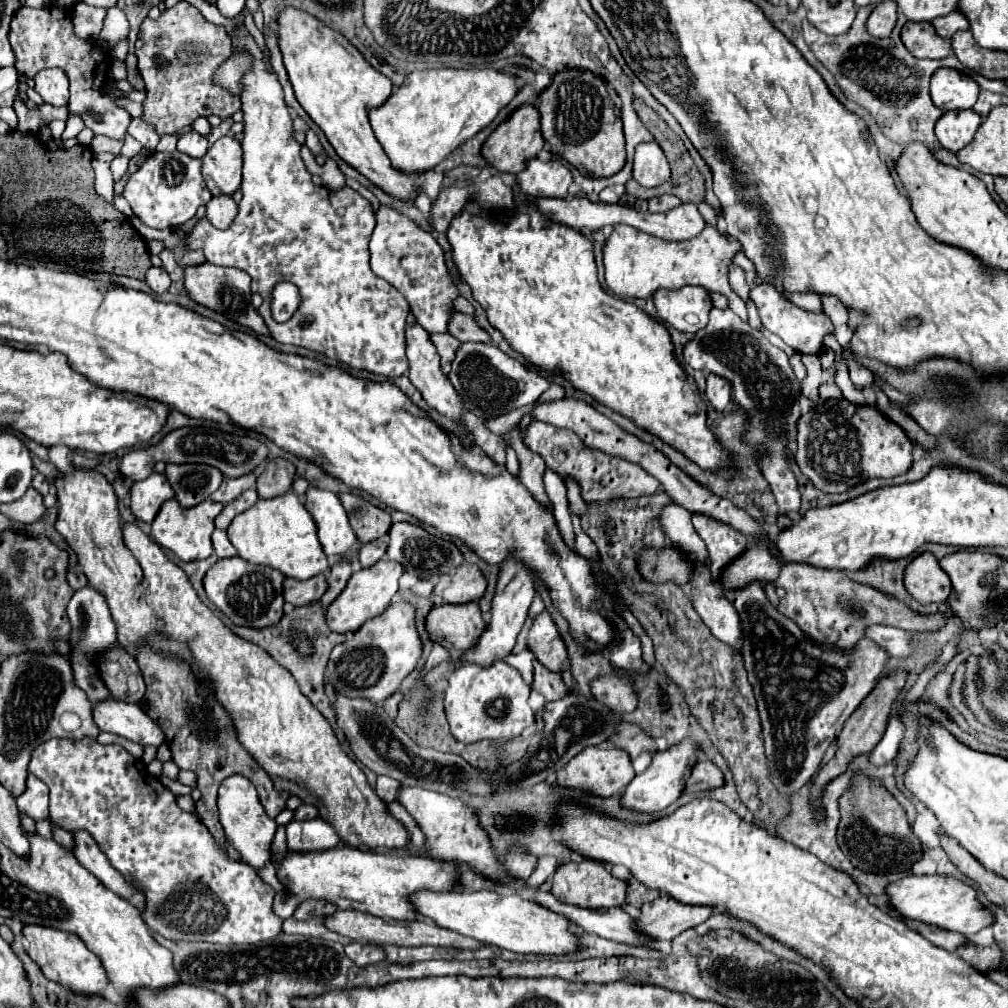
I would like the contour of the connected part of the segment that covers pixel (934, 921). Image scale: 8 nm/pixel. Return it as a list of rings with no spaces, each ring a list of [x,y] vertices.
[[[907,875],[891,883],[887,893],[891,897],[889,903],[903,917],[911,917],[949,931],[957,931],[965,937],[971,937],[995,923],[993,911],[979,901],[977,891],[971,885],[955,879],[953,875]]]

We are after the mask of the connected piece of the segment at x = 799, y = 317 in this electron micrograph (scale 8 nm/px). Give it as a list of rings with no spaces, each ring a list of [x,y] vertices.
[[[759,285],[751,289],[751,299],[759,309],[759,317],[765,329],[779,335],[789,347],[793,347],[799,353],[819,353],[823,349],[823,335],[833,331],[831,321],[827,315],[819,315],[807,309],[801,309],[789,301],[785,301],[775,289],[769,289],[769,285]]]

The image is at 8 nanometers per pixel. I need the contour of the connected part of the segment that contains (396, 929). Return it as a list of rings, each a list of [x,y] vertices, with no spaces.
[[[337,911],[329,917],[325,917],[325,925],[331,931],[337,931],[343,937],[349,937],[353,941],[359,943],[373,943],[373,945],[399,945],[399,947],[419,947],[425,943],[461,943],[461,945],[443,945],[443,947],[457,947],[457,949],[481,949],[485,947],[481,941],[473,941],[471,937],[461,937],[461,933],[453,933],[451,929],[443,929],[431,921],[415,921],[409,925],[401,925],[401,921],[387,921],[381,917],[375,917],[371,913],[363,913],[363,911]]]

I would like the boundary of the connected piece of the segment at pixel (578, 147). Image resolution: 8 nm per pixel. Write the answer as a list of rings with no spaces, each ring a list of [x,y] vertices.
[[[565,69],[559,71],[551,85],[541,93],[539,103],[541,133],[553,155],[563,157],[575,169],[587,171],[591,177],[611,177],[625,165],[625,139],[619,111],[615,109],[601,77]]]

